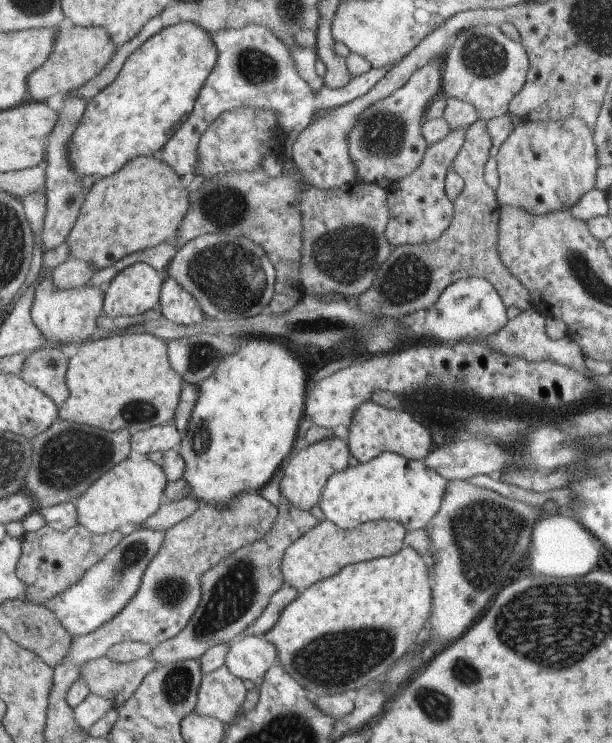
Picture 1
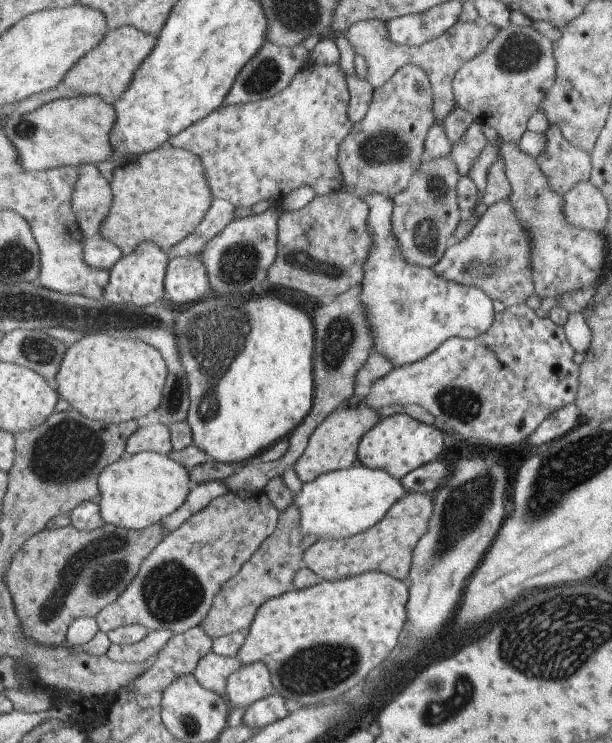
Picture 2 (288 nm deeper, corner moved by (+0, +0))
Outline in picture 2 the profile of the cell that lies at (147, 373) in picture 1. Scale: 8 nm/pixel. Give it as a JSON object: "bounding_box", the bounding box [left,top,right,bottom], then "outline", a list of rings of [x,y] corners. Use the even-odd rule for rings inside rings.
{"bounding_box":[55,332,167,426],"outline":[[[95,332],[67,350],[55,388],[79,414],[95,422],[119,426],[137,422],[139,418],[147,418],[151,412],[161,410],[161,404],[167,398],[167,368],[167,360],[151,344]]]}

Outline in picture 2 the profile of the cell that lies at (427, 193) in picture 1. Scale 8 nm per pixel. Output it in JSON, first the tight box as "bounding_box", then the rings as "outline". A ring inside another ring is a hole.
{"bounding_box":[391,156,463,268],"outline":[[[439,156],[433,160],[425,160],[423,168],[415,172],[411,184],[395,196],[395,212],[391,218],[393,234],[399,242],[399,252],[403,260],[411,266],[435,268],[445,252],[453,244],[453,234],[463,220],[463,212],[459,206],[457,186],[461,180],[461,172],[453,156]]]}

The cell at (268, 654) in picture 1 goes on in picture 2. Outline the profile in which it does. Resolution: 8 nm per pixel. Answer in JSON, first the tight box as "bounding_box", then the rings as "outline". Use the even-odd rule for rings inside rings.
{"bounding_box":[227,662,273,710],"outline":[[[253,662],[239,668],[239,672],[231,674],[231,684],[227,686],[227,702],[231,708],[249,710],[257,700],[273,694],[273,676],[265,662]]]}

